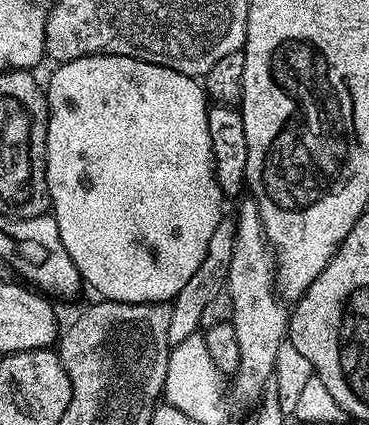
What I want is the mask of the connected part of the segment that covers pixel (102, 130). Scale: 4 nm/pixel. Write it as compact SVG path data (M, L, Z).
M106 54L82 56L76 60L64 60L56 68L59 69L52 74L51 81L46 81L45 84L45 91L47 93L47 189L51 195L50 211L53 213L57 222L57 230L61 234L61 242L65 246L69 258L73 258L82 283L86 287L88 284L89 287L96 288L100 292L98 295L102 299L116 300L117 302L125 302L126 304L161 304L170 302L175 299L175 295L181 290L181 286L185 286L185 282L189 282L189 278L193 278L193 274L197 274L197 266L201 266L201 261L205 258L205 249L209 246L209 238L213 235L213 230L217 230L217 226L225 218L225 212L223 212L225 197L223 191L219 188L218 182L215 180L215 163L211 161L209 122L207 121L209 97L204 85L196 77L186 76L172 68L166 68L160 64L145 62L137 58L129 58L128 56L108 56Z

